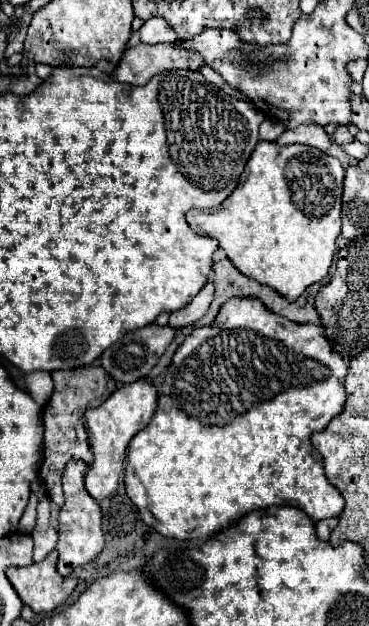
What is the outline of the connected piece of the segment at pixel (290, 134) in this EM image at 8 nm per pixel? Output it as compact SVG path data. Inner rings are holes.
M309 122L309 124L299 124L297 128L285 130L279 136L277 144L307 144L319 150L327 150L331 146L331 136L325 132L323 126Z

